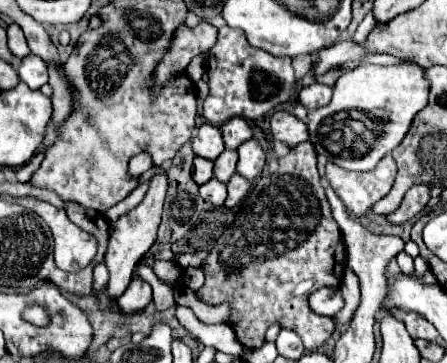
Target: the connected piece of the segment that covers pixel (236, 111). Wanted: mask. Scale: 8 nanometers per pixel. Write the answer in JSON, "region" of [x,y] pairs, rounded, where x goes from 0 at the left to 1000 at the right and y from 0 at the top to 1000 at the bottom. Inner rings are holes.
{"region":[[[515,72],[488,83],[488,116],[465,143],[461,171],[470,253],[456,275],[452,314],[479,347],[492,347],[523,320],[568,331],[600,314],[622,287],[649,275],[653,237],[662,231],[662,204],[653,193],[649,160],[622,160],[595,138],[559,127],[546,88]]]}

